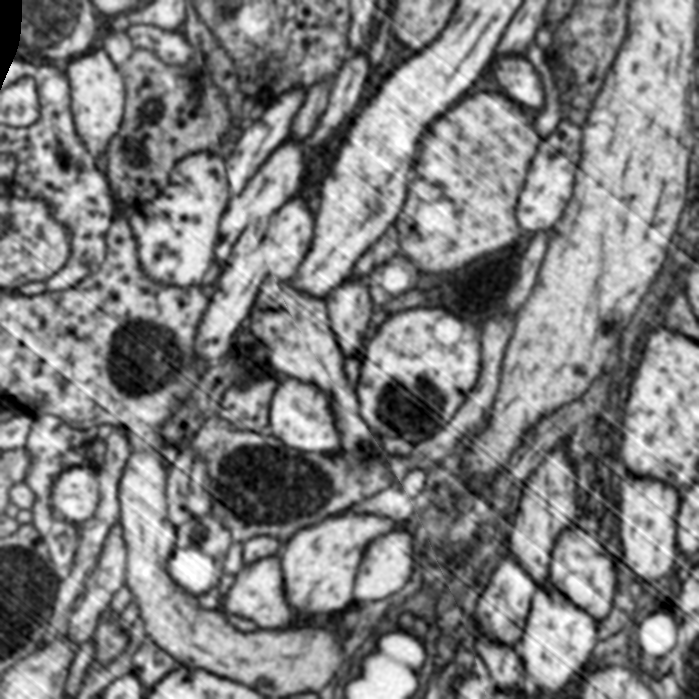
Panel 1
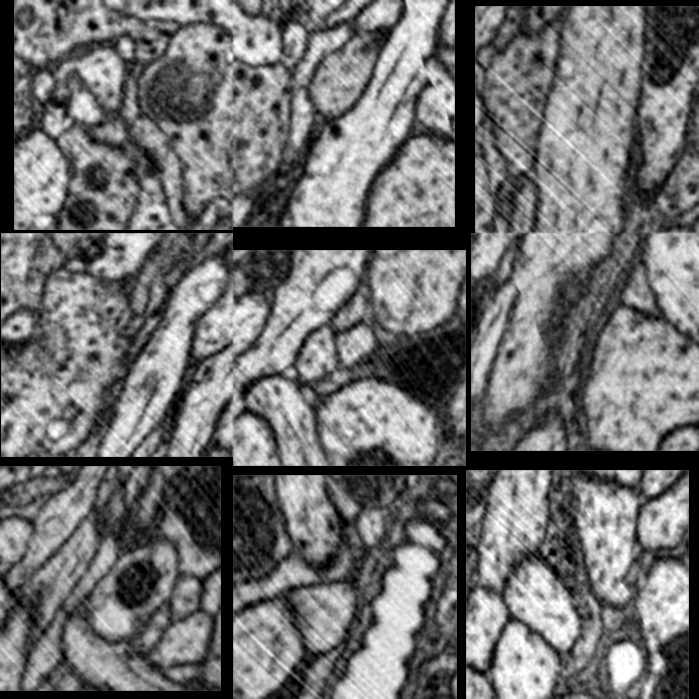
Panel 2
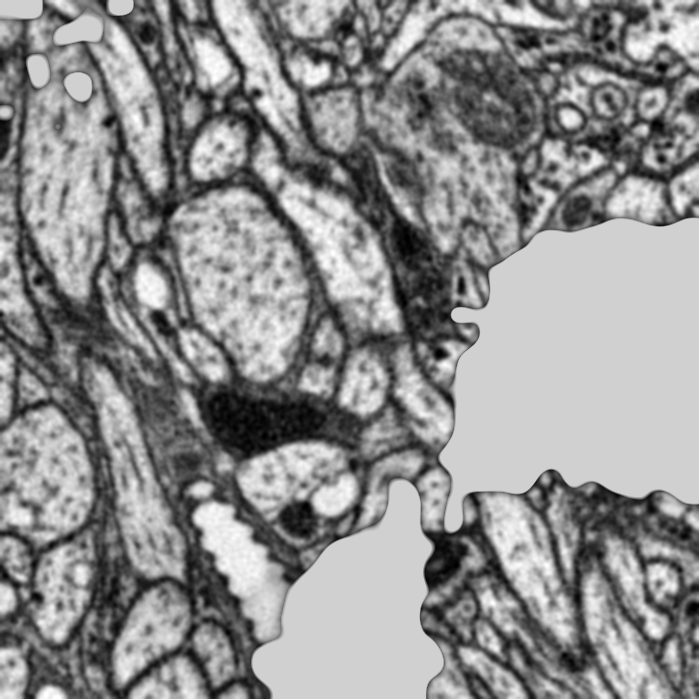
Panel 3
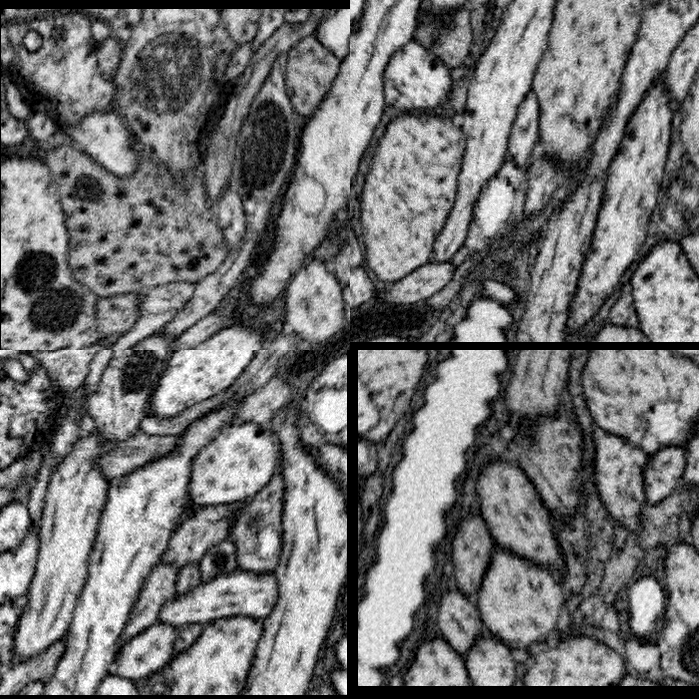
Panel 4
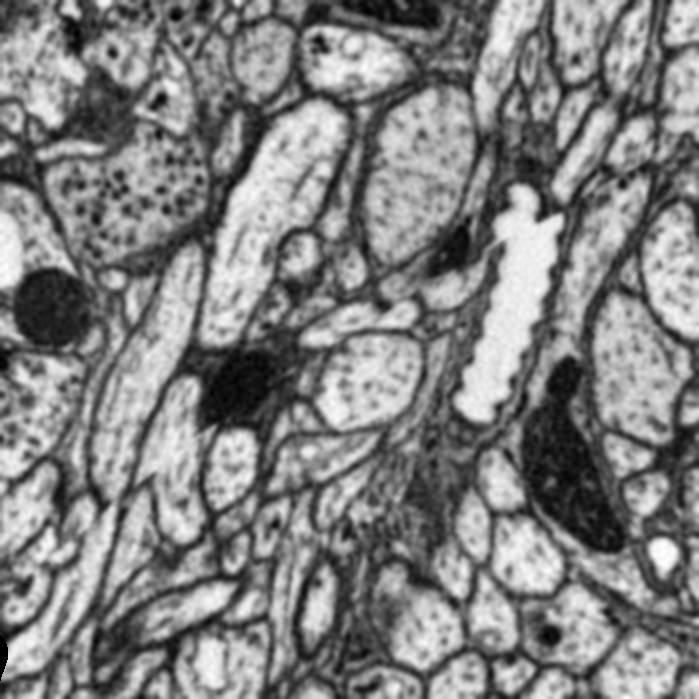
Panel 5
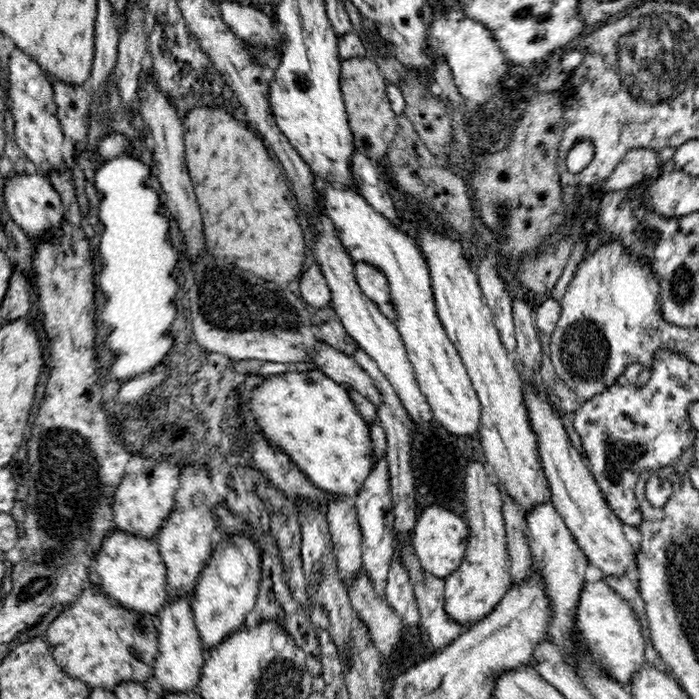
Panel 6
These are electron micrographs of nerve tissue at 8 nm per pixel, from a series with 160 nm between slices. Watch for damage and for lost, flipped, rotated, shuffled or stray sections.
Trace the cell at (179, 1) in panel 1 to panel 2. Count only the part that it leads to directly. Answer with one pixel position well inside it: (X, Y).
(103, 71)

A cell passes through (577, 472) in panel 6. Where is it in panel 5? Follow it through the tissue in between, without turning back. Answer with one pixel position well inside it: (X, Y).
(30, 505)

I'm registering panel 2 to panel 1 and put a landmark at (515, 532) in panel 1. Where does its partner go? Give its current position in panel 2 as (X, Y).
(482, 590)

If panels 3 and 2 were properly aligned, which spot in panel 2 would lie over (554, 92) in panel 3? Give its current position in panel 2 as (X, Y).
(120, 73)

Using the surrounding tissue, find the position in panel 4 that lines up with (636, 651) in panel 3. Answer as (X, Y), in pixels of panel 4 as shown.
(35, 594)

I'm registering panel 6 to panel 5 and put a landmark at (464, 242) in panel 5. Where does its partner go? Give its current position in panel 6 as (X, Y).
(201, 269)

